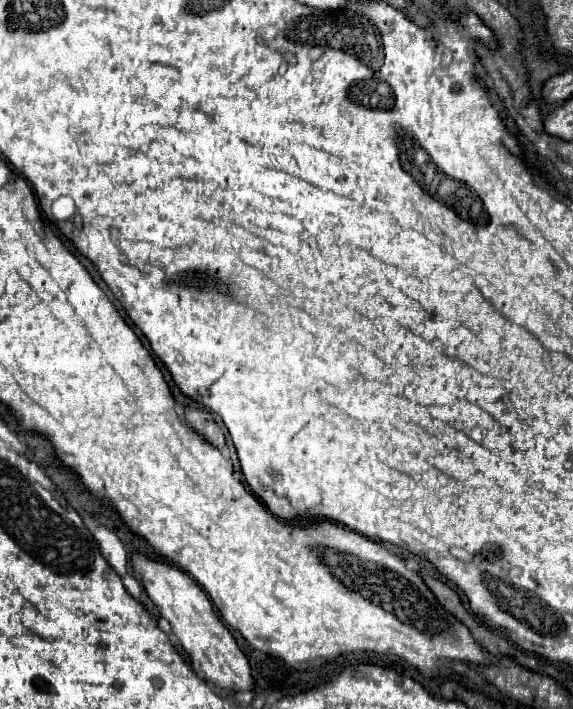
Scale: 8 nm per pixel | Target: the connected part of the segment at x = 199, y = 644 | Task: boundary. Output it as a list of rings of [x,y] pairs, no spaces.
[[[132,554],[132,566],[140,574],[142,584],[152,602],[160,608],[160,614],[170,622],[172,632],[180,640],[184,652],[190,656],[192,670],[222,690],[226,688],[232,692],[252,690],[254,688],[252,668],[244,652],[238,648],[230,630],[216,616],[214,606],[210,604],[202,588],[188,574],[184,574],[176,566],[166,564],[164,560],[152,560],[142,554]]]

